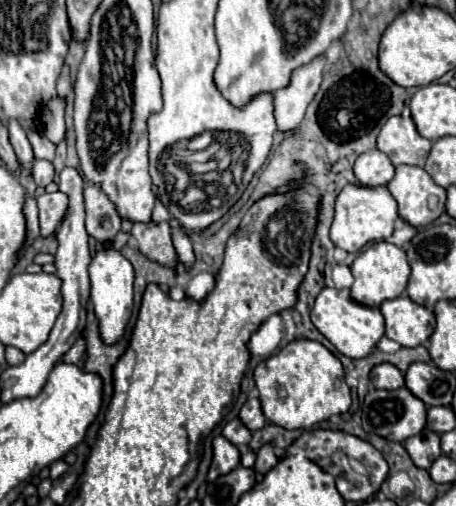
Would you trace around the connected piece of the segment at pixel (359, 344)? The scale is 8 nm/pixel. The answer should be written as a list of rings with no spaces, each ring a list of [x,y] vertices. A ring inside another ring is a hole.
[[[324,287],[316,297],[316,305],[310,315],[316,329],[346,357],[362,359],[376,349],[376,343],[384,337],[384,317],[378,307],[364,307],[352,301],[348,289]]]

